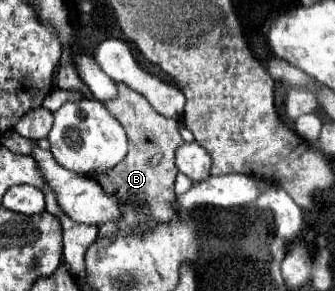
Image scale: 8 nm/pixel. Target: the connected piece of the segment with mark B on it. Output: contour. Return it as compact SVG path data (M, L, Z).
M116 84L116 88L118 96L104 102L104 106L124 126L130 148L122 164L116 164L110 172L100 172L90 178L96 178L106 192L118 192L118 200L122 200L122 208L126 208L126 216L122 216L118 224L104 224L98 228L100 240L120 230L142 232L142 228L154 228L154 224L168 224L180 214L178 208L174 208L174 178L178 174L174 152L184 144L180 136L180 118L166 118L158 114L140 92L134 92L126 84Z

